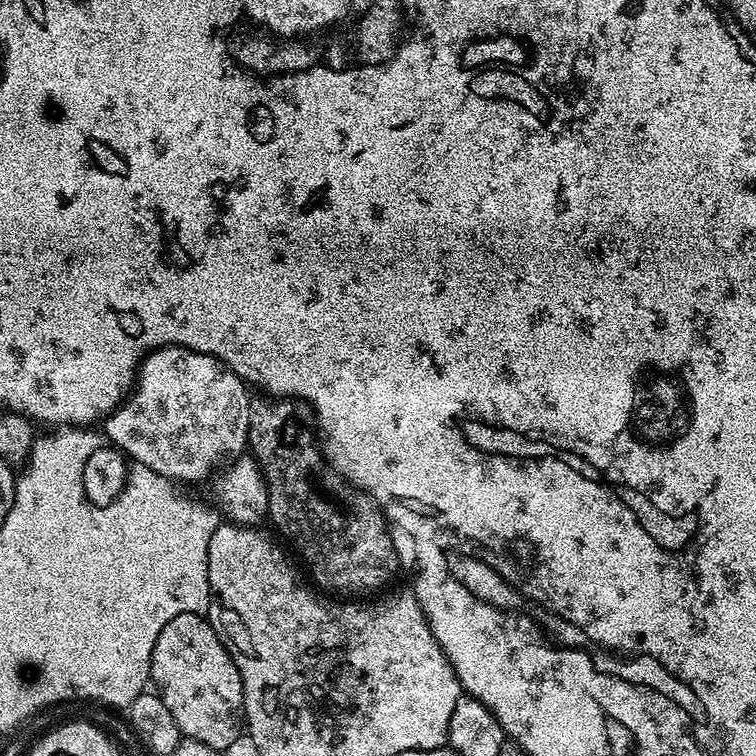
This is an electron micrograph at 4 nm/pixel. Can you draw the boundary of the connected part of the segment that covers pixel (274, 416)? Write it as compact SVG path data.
M252 398L248 402L246 448L264 475L264 485L268 491L267 519L272 520L273 526L296 547L297 554L308 567L307 575L311 583L321 593L332 598L368 598L384 590L379 588L386 587L400 568L400 559L384 520L384 509L373 496L354 487L325 460L314 427L314 413L304 401L291 398L259 399Z

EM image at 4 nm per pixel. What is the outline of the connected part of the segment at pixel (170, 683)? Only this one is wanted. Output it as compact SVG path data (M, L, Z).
M178 614L158 634L152 655L151 683L174 716L181 737L226 749L242 733L244 687L234 658L219 644L218 634L198 614Z

